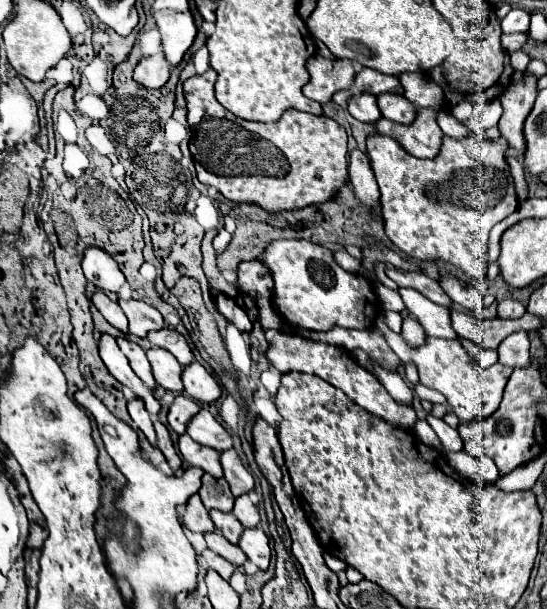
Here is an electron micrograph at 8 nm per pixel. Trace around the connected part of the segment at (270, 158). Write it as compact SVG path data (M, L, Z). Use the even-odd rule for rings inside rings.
M210 67L206 73L194 75L182 83L188 109L188 125L190 125L190 153L200 183L216 187L228 201L252 203L272 215L304 209L308 205L328 203L340 195L340 187L348 183L346 131L334 119L326 115L308 115L296 109L284 111L284 115L270 125L260 121L238 119L216 101L214 97L216 79L218 75ZM212 119L216 121L226 119L232 121L234 125L212 125Z

